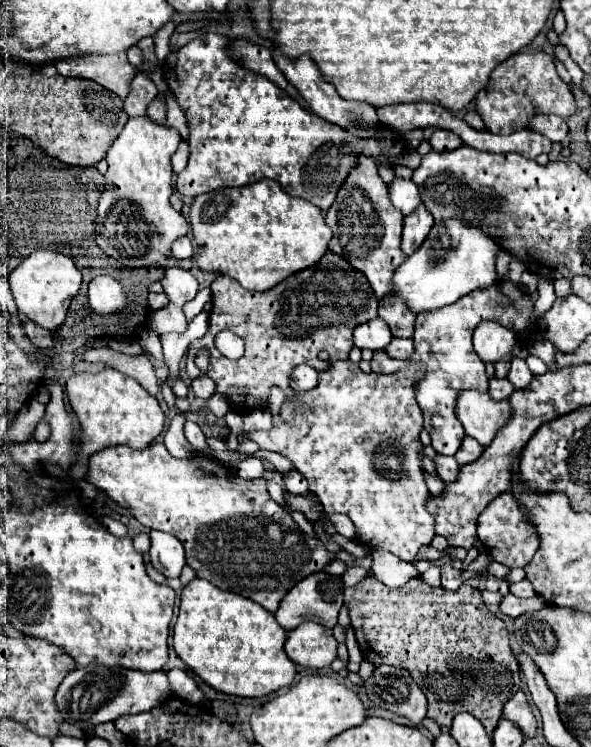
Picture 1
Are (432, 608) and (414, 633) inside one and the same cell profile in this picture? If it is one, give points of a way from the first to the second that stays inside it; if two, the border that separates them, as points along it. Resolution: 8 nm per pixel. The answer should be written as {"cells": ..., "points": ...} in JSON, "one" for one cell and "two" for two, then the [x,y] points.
{"cells":"one","points":[[415,614]]}

